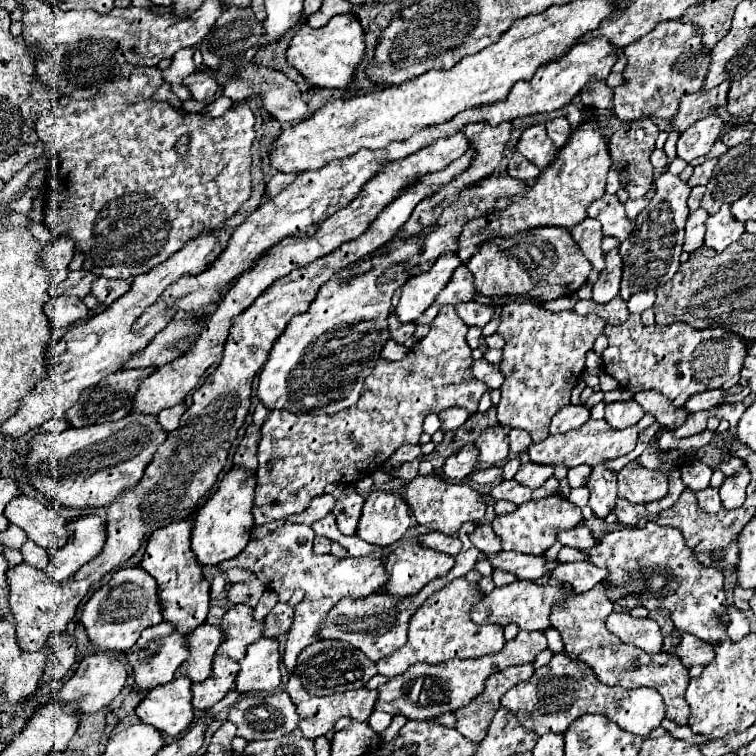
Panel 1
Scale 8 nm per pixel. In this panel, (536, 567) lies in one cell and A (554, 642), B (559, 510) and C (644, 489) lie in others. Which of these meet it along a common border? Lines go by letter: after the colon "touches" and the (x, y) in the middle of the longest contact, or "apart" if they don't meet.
A: apart
B: touches (522, 553)
C: apart

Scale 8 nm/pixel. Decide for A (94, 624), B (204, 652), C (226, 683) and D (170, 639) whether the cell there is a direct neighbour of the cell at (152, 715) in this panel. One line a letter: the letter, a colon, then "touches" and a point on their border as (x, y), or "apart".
A: apart
B: touches (185, 676)
C: touches (191, 696)
D: touches (159, 685)

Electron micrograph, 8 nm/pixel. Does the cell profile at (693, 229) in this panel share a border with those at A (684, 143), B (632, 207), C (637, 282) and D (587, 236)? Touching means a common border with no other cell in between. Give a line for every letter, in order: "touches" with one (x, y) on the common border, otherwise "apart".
A: apart
B: apart
C: touches (684, 230)
D: apart

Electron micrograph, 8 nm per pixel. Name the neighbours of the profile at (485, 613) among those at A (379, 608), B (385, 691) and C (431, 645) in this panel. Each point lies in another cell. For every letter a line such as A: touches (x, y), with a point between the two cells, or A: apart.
A: apart
B: touches (531, 630)
C: touches (478, 622)

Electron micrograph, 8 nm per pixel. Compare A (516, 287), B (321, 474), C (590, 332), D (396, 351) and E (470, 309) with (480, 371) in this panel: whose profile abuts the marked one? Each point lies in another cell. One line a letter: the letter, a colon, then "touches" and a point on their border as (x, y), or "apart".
A: apart
B: touches (476, 378)
C: touches (501, 374)
D: apart
E: apart

